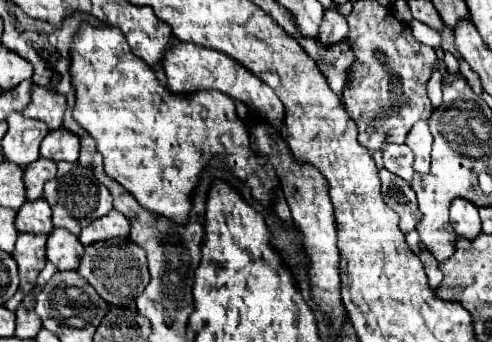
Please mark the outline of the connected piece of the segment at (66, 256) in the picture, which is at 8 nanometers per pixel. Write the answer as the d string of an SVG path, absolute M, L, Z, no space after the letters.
M53 229L47 239L47 261L51 261L59 271L77 269L77 257L81 255L83 245L77 235L65 229Z

